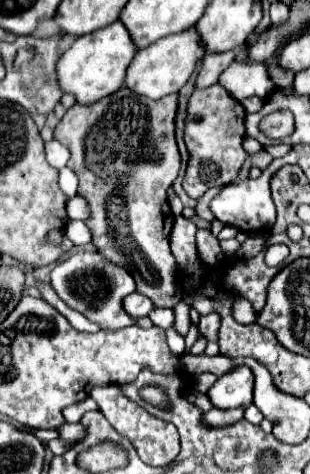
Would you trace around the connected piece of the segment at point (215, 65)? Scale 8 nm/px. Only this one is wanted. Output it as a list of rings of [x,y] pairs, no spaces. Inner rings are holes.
[[[226,51],[226,53],[206,53],[202,59],[202,67],[196,77],[196,89],[206,89],[214,83],[218,83],[220,73],[234,61],[236,53]]]

